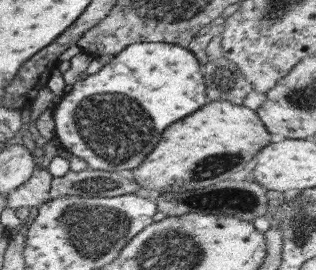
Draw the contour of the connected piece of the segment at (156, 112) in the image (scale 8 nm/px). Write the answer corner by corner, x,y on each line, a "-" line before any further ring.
162,41
136,42
114,54
96,73
77,79
51,109
51,114
55,138
68,154
82,159
90,170
126,173
136,169
152,153
164,127
200,109
207,101
203,68
190,50

